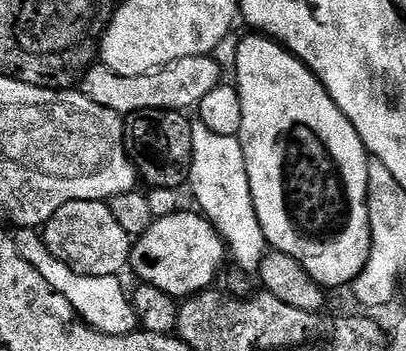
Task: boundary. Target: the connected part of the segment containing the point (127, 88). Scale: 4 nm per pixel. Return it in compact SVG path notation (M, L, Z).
M212 55L182 59L146 75L118 75L102 63L93 63L82 74L78 89L86 99L90 99L90 103L98 103L98 107L106 107L121 115L147 109L189 111L188 109L195 110L200 101L206 99L210 91L214 91L214 87L222 84L220 76L222 70Z

